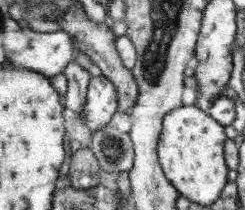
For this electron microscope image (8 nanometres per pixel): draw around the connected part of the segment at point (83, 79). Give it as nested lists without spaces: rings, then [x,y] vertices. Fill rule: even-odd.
[[[76,58],[66,67],[64,72],[68,79],[66,108],[77,112],[81,117],[85,103],[87,103],[89,84],[93,76],[77,63]]]

